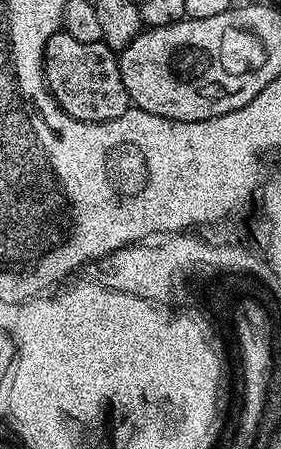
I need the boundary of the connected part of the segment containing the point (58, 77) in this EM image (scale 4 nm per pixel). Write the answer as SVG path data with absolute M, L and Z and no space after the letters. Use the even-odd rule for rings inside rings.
M57 31L45 46L43 54L43 76L51 96L73 119L90 124L104 124L121 118L132 107L125 82L121 82L119 57L116 49L102 40L77 42L65 31Z

